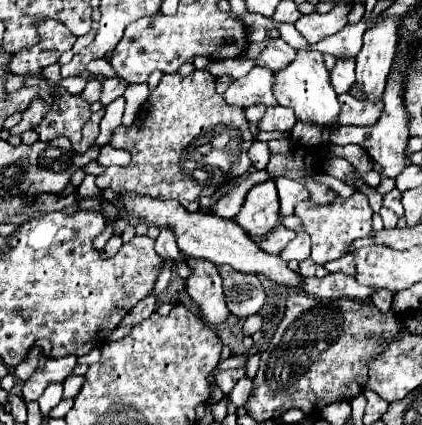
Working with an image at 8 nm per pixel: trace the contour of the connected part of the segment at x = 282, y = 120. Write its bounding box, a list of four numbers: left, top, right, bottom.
[258,104,298,132]

